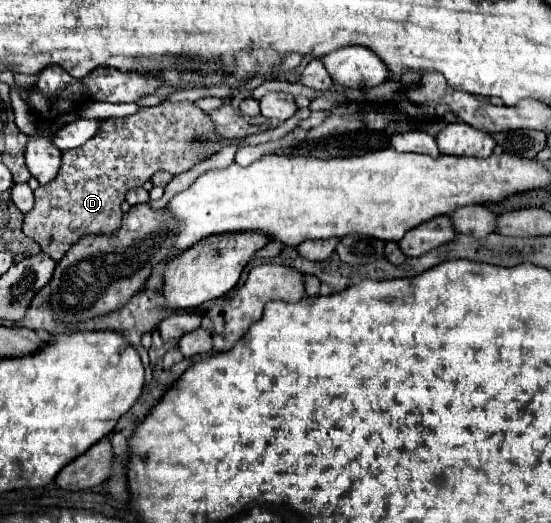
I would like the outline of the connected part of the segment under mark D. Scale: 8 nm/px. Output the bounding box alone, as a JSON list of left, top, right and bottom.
[22,101,222,261]

